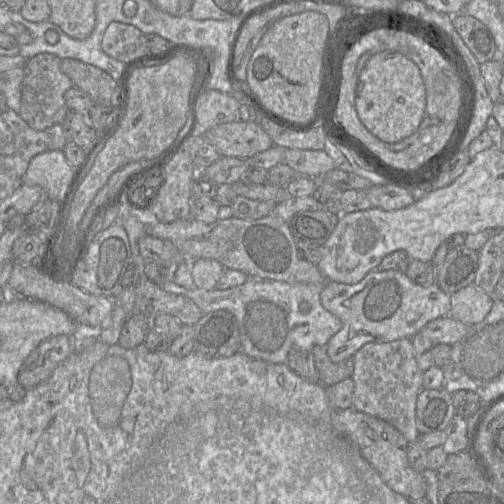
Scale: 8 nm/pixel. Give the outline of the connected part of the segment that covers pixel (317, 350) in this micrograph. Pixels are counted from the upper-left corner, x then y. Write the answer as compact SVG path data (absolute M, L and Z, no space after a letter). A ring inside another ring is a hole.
M327 345L315 346L312 353L322 385L332 386L352 377L354 372L353 357L334 363L328 356Z

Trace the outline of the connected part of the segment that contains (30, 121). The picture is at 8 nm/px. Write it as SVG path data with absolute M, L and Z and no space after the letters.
M40 53L27 59L21 86L21 106L19 115L34 130L43 131L55 124L62 124L69 109L65 93L73 87L71 79L62 72L62 59L52 53Z

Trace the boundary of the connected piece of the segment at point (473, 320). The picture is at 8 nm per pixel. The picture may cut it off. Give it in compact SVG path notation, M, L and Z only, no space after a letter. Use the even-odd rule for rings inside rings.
M472 284L451 295L450 316L468 326L474 326L484 320L492 305L491 296Z

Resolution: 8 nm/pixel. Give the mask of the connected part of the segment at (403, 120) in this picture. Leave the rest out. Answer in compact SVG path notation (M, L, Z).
M397 51L372 55L360 73L355 106L363 125L380 140L396 143L411 136L422 122L426 109L426 89L419 67Z

